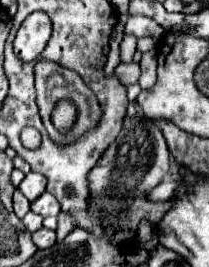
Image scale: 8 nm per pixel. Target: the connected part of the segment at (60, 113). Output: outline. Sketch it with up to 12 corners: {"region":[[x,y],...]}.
{"region":[[60,100],[54,110],[54,124],[66,130],[76,118],[76,106]]}

